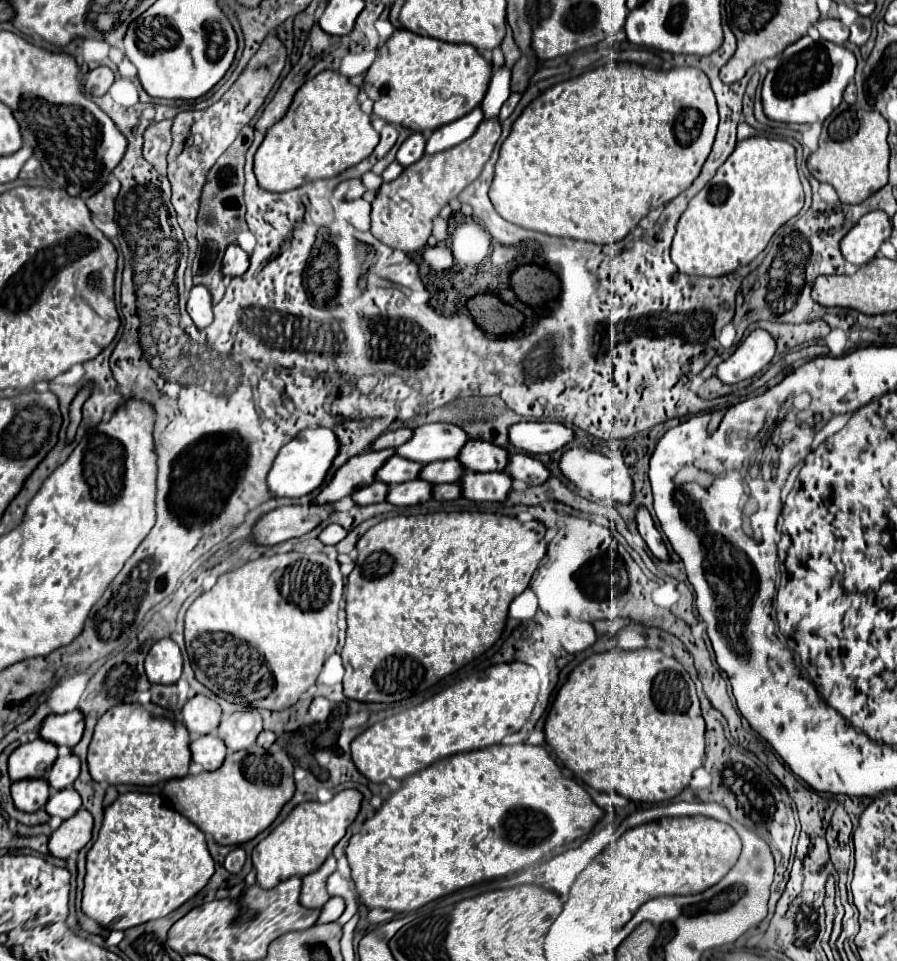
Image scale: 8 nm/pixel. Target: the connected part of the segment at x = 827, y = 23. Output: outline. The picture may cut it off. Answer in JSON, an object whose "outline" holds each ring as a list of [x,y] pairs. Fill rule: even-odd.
{"outline":[[[839,19],[819,21],[817,29],[819,29],[823,39],[827,39],[831,43],[837,43],[837,45],[843,45],[847,41],[847,37],[849,37],[849,27],[845,27]]]}

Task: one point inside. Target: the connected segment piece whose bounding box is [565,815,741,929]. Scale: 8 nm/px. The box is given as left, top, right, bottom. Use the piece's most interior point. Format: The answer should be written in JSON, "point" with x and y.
{"point":[679,855]}

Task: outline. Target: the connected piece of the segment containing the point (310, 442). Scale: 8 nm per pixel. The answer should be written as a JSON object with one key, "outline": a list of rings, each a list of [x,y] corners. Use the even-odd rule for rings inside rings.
{"outline":[[[315,427],[315,429],[303,429],[293,441],[289,441],[285,447],[281,447],[279,455],[273,461],[273,467],[267,475],[267,487],[275,497],[303,497],[309,495],[313,489],[317,489],[327,469],[331,467],[333,457],[337,455],[337,437],[331,429]]]}

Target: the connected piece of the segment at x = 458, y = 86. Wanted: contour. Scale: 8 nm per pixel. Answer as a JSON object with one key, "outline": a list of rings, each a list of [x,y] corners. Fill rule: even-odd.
{"outline":[[[395,31],[377,49],[363,89],[373,101],[377,117],[425,133],[471,113],[483,101],[491,75],[491,61],[471,45],[453,45],[411,31]]]}

